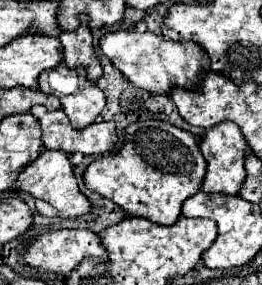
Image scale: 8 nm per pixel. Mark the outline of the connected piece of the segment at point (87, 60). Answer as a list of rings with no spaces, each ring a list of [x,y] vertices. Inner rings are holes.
[[[81,24],[73,32],[63,32],[59,36],[59,40],[63,44],[65,64],[69,68],[83,66],[87,70],[87,78],[91,82],[95,82],[103,74],[103,68],[99,64],[99,58],[97,58],[95,50],[93,50],[93,36],[91,36],[89,26]]]

